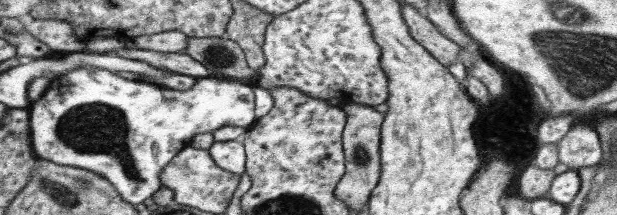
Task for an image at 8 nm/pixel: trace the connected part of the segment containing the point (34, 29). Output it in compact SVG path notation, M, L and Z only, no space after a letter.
M34 18L34 22L28 28L28 32L34 35L34 38L37 38L40 42L47 44L55 55L78 52L88 42L88 39L78 39L74 34L72 25L63 20Z

